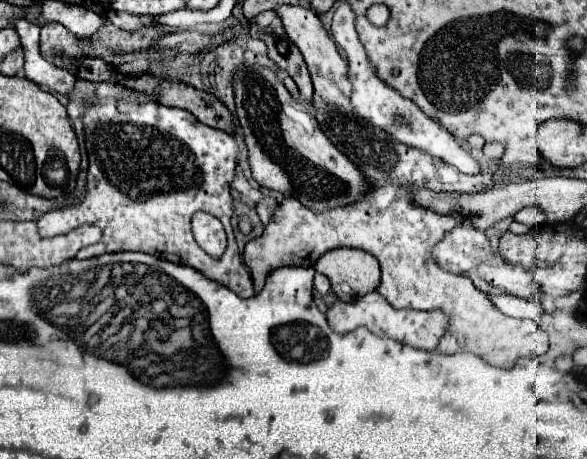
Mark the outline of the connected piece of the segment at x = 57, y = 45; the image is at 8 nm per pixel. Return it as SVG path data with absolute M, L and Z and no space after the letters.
M49 22L49 24L45 24L41 28L41 54L51 64L55 64L59 68L65 68L65 70L69 70L73 74L75 72L75 62L83 56L83 48L77 44L77 38L67 28L63 28L57 22Z

